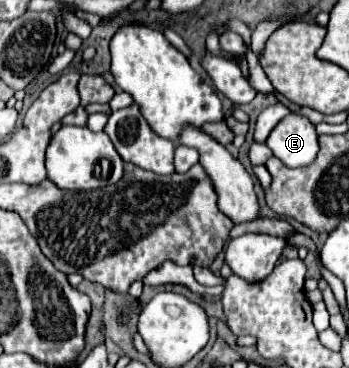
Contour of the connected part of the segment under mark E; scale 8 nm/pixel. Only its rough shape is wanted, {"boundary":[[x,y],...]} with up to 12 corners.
{"boundary":[[290,113],[266,145],[284,165],[316,159],[318,135],[306,117]]}

